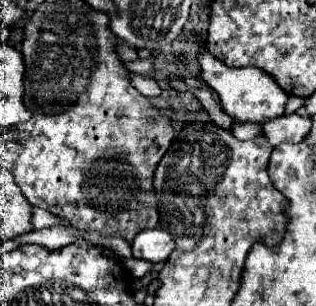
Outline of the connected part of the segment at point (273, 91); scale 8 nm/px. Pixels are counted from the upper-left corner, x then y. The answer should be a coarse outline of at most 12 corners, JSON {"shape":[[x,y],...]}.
{"shape":[[201,49],[203,81],[235,121],[263,125],[289,95],[261,69]]}

